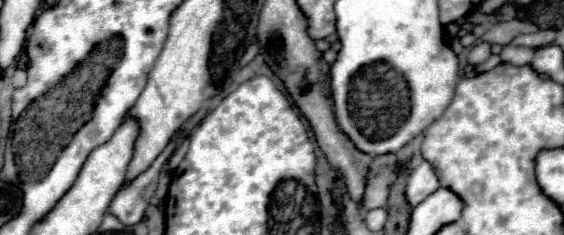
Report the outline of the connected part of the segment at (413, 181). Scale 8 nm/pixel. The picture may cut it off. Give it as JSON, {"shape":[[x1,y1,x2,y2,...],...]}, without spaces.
{"shape":[[421,162,417,168,411,170,409,174,409,182,405,188,405,196,407,202,411,206,417,206,419,202,423,202,429,194,433,194,439,188,439,180,435,176,435,170,429,162]]}

